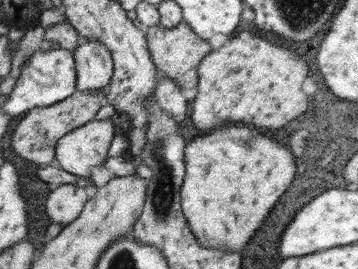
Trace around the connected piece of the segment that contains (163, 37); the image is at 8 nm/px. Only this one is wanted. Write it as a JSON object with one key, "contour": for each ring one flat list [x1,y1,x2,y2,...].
{"contour":[[183,20,173,28,164,28,159,23,149,26,145,28,144,36,152,64,162,73,161,76,173,80,179,88,196,86,199,62,211,52,207,40,199,38]]}

